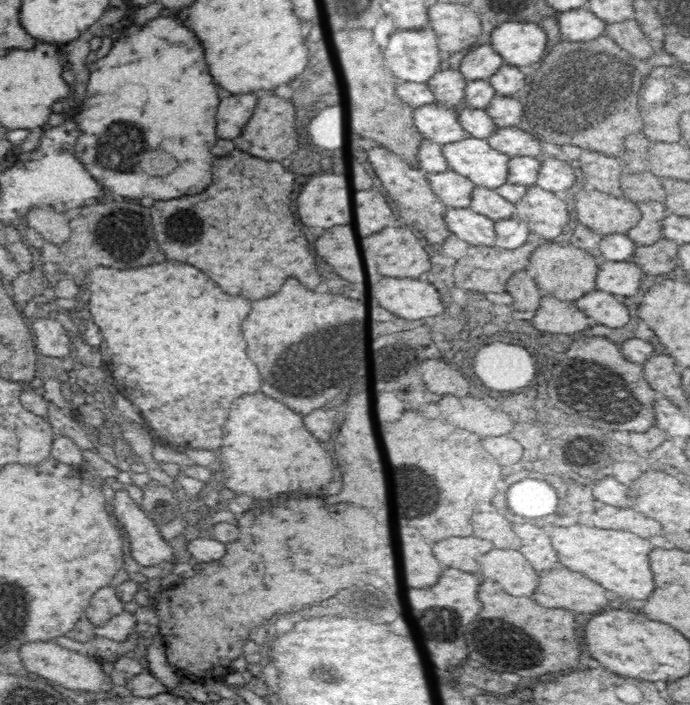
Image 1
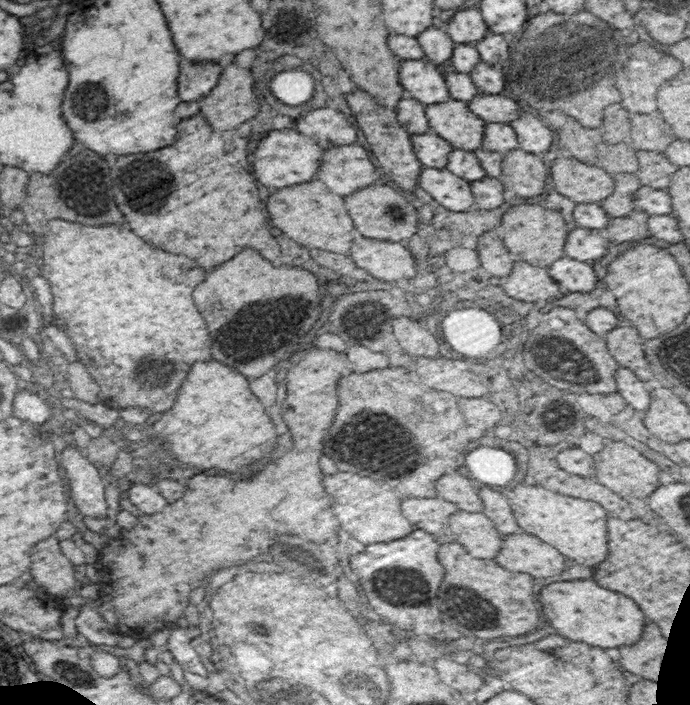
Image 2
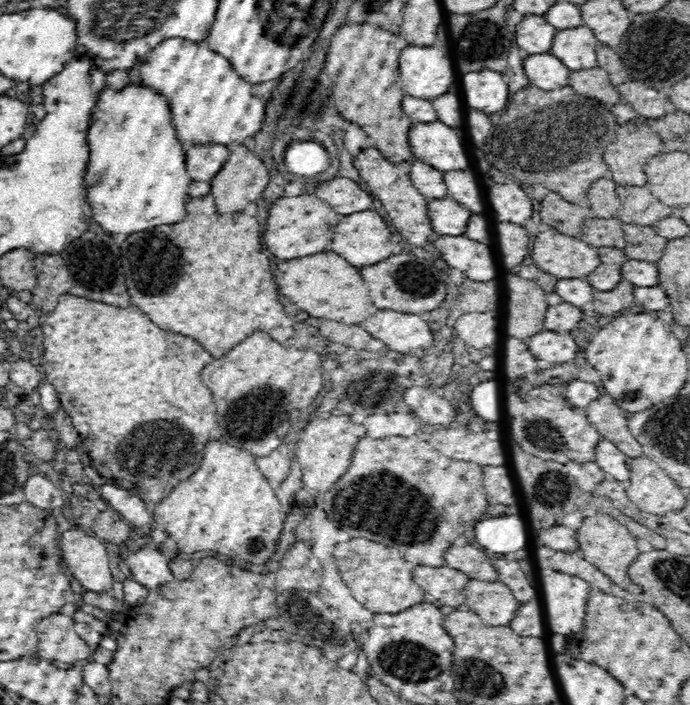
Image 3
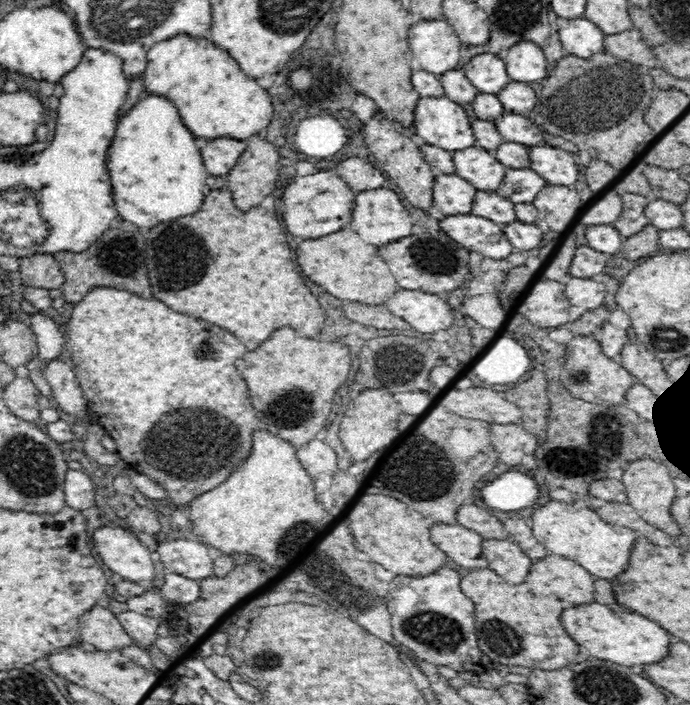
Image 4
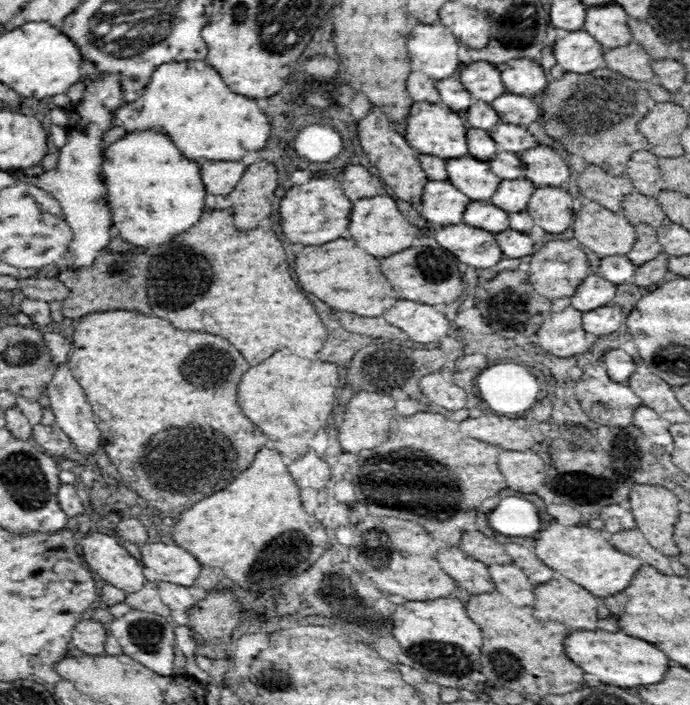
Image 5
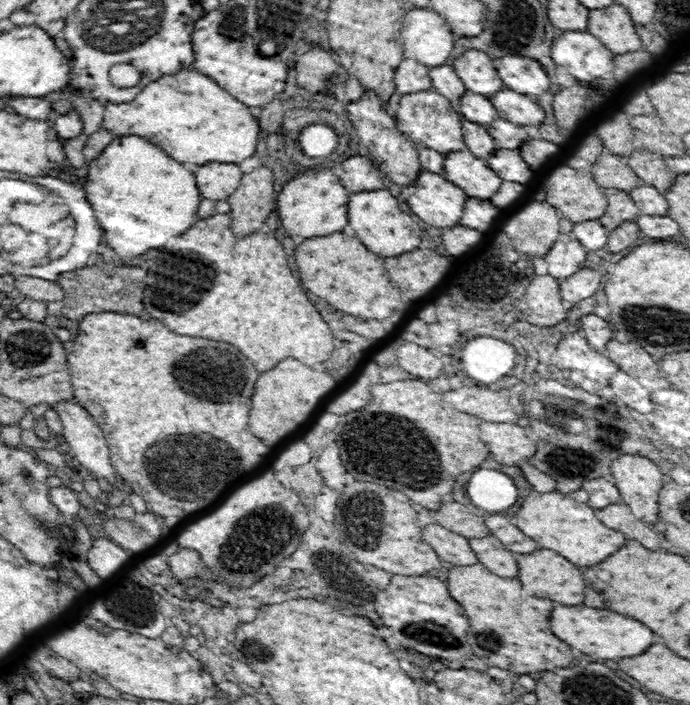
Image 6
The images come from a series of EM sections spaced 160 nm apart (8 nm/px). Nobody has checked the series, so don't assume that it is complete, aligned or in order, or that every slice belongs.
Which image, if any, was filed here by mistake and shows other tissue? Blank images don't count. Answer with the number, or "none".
none

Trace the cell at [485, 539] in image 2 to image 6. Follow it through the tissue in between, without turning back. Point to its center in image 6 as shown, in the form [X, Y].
[491, 552]

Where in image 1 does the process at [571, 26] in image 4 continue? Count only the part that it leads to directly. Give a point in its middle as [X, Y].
[580, 26]

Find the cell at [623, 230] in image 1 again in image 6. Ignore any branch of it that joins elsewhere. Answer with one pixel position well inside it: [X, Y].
[576, 195]

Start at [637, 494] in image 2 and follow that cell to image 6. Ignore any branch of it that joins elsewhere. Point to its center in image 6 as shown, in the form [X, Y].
[640, 480]

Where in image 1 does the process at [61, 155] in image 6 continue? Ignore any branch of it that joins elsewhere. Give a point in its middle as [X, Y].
[25, 84]

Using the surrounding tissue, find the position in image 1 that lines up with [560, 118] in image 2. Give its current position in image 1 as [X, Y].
[579, 151]

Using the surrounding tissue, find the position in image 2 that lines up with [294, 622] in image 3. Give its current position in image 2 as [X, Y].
[281, 552]

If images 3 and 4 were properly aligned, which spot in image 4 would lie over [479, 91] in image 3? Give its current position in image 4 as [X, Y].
[523, 59]

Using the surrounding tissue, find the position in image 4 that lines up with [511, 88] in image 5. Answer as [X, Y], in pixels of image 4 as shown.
[512, 79]

